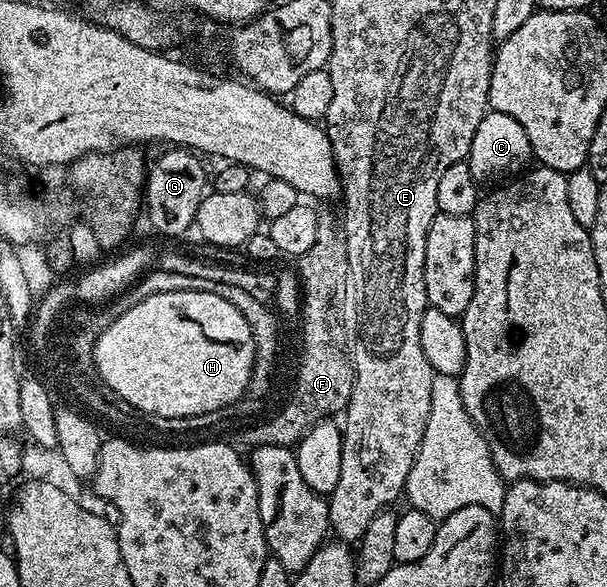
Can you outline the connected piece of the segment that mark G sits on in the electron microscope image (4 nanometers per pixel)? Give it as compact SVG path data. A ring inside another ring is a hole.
M169 146L164 150L166 152L154 164L152 161L151 167L148 169L143 189L143 208L144 211L149 211L149 224L159 235L181 236L188 228L190 231L194 227L201 200L207 194L205 168L201 165L202 157L196 151L176 146Z

